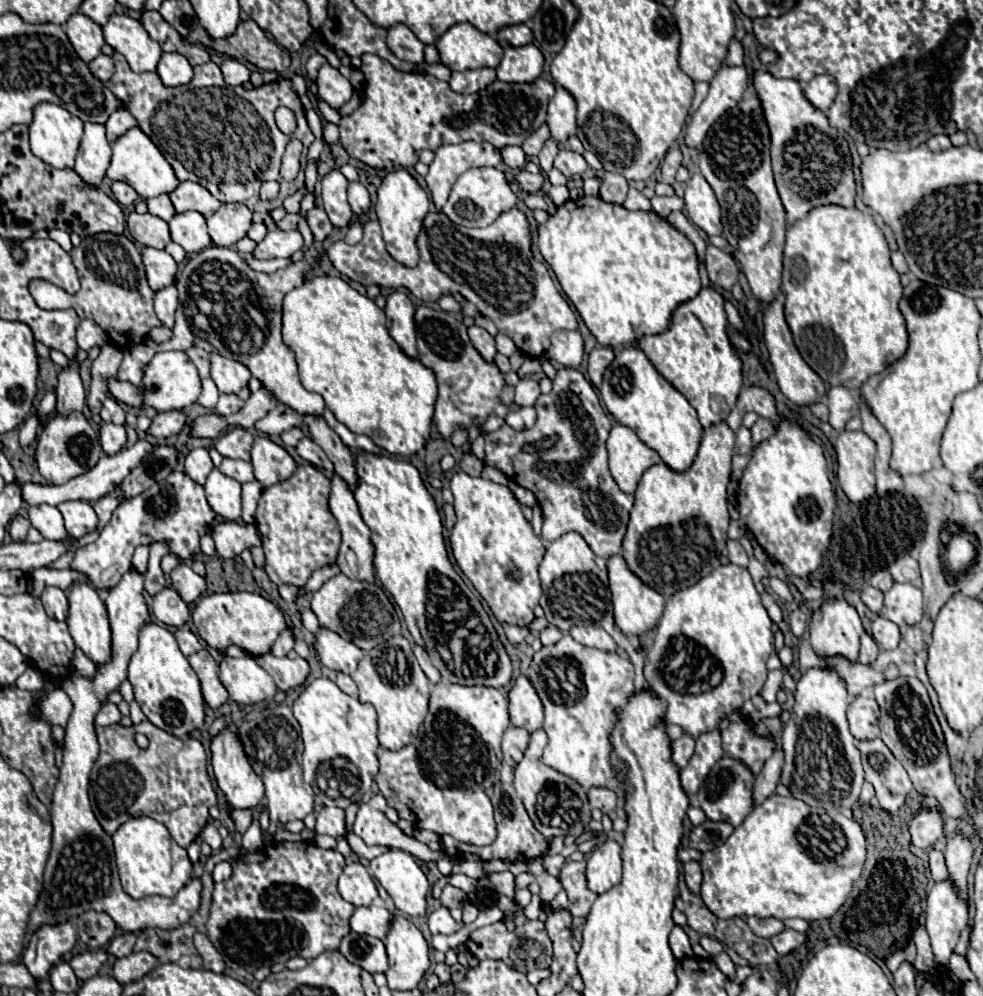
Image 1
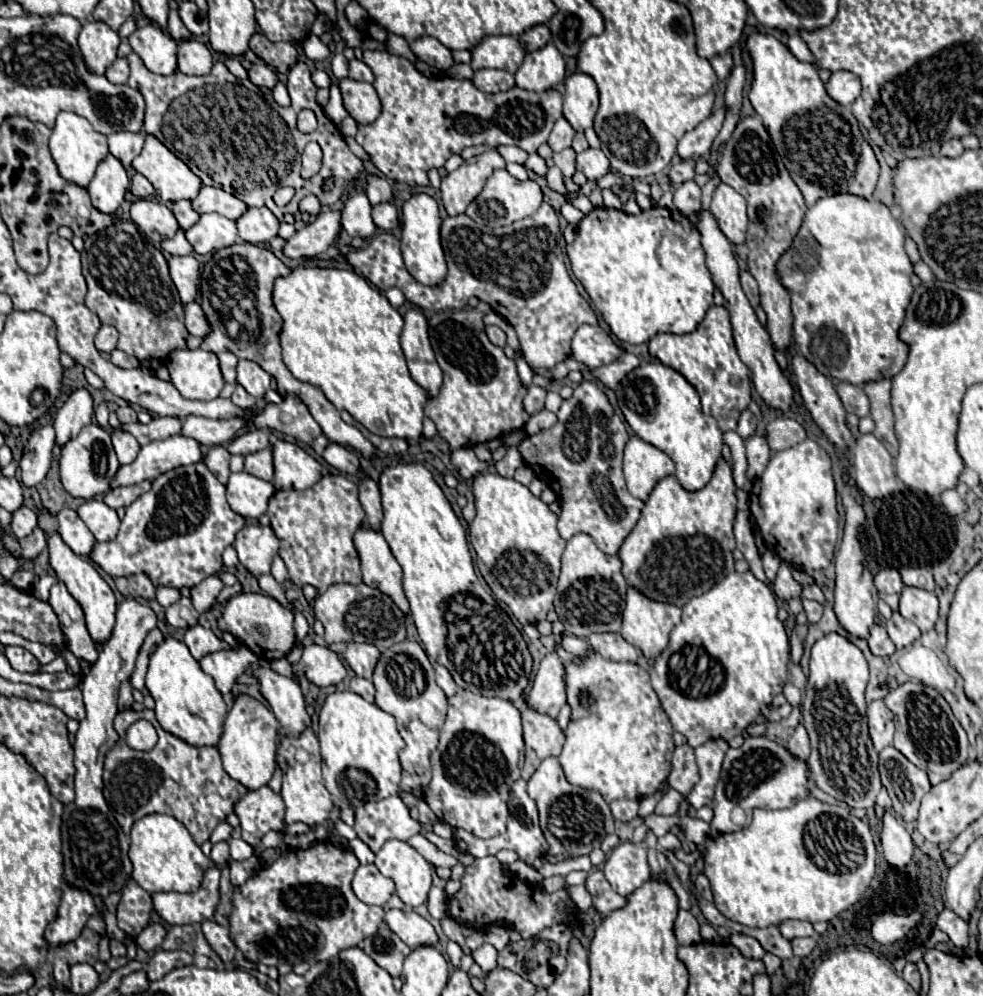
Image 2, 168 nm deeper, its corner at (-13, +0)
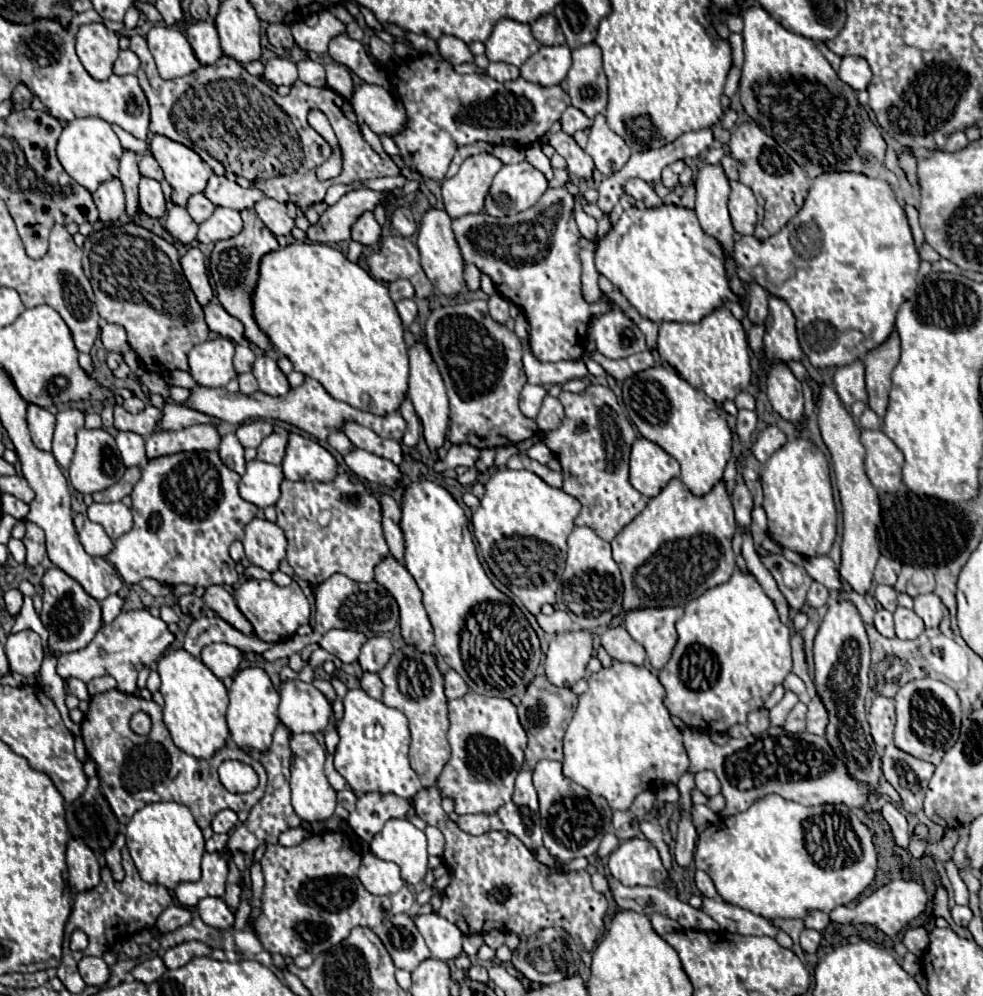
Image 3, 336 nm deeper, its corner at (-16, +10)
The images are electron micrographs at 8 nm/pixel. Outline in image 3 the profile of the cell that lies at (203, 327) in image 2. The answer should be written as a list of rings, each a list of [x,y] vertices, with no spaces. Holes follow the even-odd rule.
[[[216,299],[204,307],[204,319],[206,319],[206,325],[210,327],[210,331],[220,333],[222,337],[228,337],[236,343],[246,343],[246,339],[242,337],[242,323],[238,319],[234,319],[232,315],[228,315]]]

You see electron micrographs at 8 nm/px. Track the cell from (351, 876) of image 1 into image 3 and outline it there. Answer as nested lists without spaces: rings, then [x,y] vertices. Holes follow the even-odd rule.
[[[374,853],[362,855],[358,879],[372,895],[390,895],[404,885],[400,877],[400,867],[396,867],[396,863],[382,861]]]

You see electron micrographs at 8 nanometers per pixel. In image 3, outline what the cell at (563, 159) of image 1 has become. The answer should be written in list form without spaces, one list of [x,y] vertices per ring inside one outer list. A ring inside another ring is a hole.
[[[596,115],[584,149],[602,175],[612,175],[630,159],[630,147],[608,129],[604,115]]]

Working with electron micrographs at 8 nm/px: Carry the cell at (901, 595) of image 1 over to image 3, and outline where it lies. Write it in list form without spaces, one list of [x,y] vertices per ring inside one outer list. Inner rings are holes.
[[[922,593],[914,597],[914,611],[922,617],[926,627],[938,627],[944,605],[936,593]]]

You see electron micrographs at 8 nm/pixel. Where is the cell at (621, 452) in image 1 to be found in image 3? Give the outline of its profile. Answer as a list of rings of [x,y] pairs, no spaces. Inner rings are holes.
[[[638,437],[630,455],[630,483],[640,493],[654,497],[672,479],[680,477],[678,461],[660,445]]]

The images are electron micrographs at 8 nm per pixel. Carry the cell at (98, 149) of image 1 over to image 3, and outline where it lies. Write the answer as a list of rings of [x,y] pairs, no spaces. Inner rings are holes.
[[[120,179],[104,181],[92,195],[100,211],[100,221],[116,221],[124,213],[124,187]]]

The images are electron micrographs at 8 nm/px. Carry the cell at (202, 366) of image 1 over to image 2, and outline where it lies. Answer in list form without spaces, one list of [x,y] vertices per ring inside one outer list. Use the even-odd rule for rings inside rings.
[[[223,351],[217,357],[219,357],[219,363],[221,363],[221,373],[223,373],[225,381],[235,385],[237,383],[237,371],[235,371],[235,367],[237,367],[239,359],[233,353],[229,353],[229,351]]]

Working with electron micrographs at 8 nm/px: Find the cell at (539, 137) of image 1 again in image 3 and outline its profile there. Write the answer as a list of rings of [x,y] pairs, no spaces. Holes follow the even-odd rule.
[[[572,105],[562,113],[560,123],[562,123],[562,131],[568,135],[574,135],[576,131],[590,127],[590,119],[580,109],[576,109]]]

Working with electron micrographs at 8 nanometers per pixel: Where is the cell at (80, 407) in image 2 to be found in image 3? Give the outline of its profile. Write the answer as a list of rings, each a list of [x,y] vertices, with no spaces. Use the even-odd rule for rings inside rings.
[[[76,407],[60,411],[56,415],[56,431],[52,443],[52,455],[62,467],[68,467],[76,447],[76,431],[84,427],[84,413]]]

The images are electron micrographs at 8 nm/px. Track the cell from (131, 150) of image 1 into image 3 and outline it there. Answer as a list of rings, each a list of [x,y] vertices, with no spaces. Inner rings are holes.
[[[154,135],[148,149],[162,167],[164,177],[172,187],[172,201],[176,205],[186,205],[190,195],[204,191],[212,171],[196,151],[164,135]]]

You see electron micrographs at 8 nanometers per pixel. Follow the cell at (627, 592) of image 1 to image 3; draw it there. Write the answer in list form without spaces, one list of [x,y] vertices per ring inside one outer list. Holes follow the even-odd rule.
[[[646,607],[626,611],[624,627],[632,639],[646,649],[654,669],[664,667],[668,661],[668,655],[676,645],[674,623],[682,613],[682,607]]]

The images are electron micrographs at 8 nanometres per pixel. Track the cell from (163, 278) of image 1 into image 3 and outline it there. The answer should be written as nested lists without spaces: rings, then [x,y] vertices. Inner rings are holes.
[[[190,247],[186,251],[186,255],[180,257],[180,265],[182,265],[182,271],[198,299],[200,305],[204,303],[210,303],[214,293],[212,293],[212,287],[210,287],[210,281],[208,281],[208,275],[206,275],[206,265],[204,265],[204,255],[200,249],[196,247]]]

